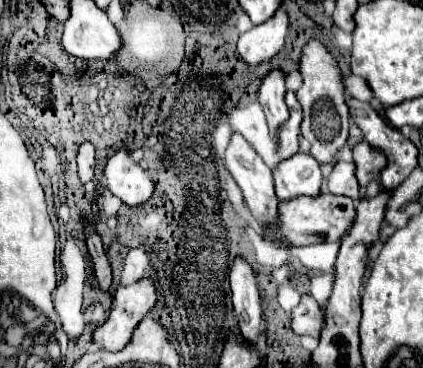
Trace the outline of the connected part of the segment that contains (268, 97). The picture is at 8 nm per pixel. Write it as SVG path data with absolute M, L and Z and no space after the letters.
M274 68L266 74L260 86L260 104L264 108L270 134L276 138L276 130L282 122L288 118L288 108L284 104L284 94L286 94L286 74L280 68Z

